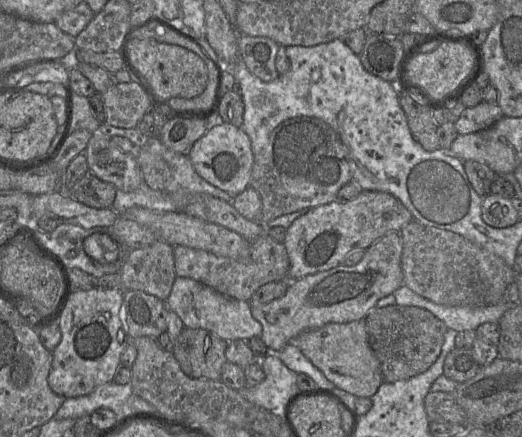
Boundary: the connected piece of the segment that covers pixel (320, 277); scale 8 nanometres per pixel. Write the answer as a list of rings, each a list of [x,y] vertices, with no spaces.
[[[389,232],[369,248],[354,266],[338,265],[329,270],[291,280],[285,295],[266,304],[251,304],[252,316],[261,324],[261,340],[271,353],[278,353],[299,334],[329,323],[349,323],[365,319],[379,299],[403,286],[402,240],[399,232]]]

